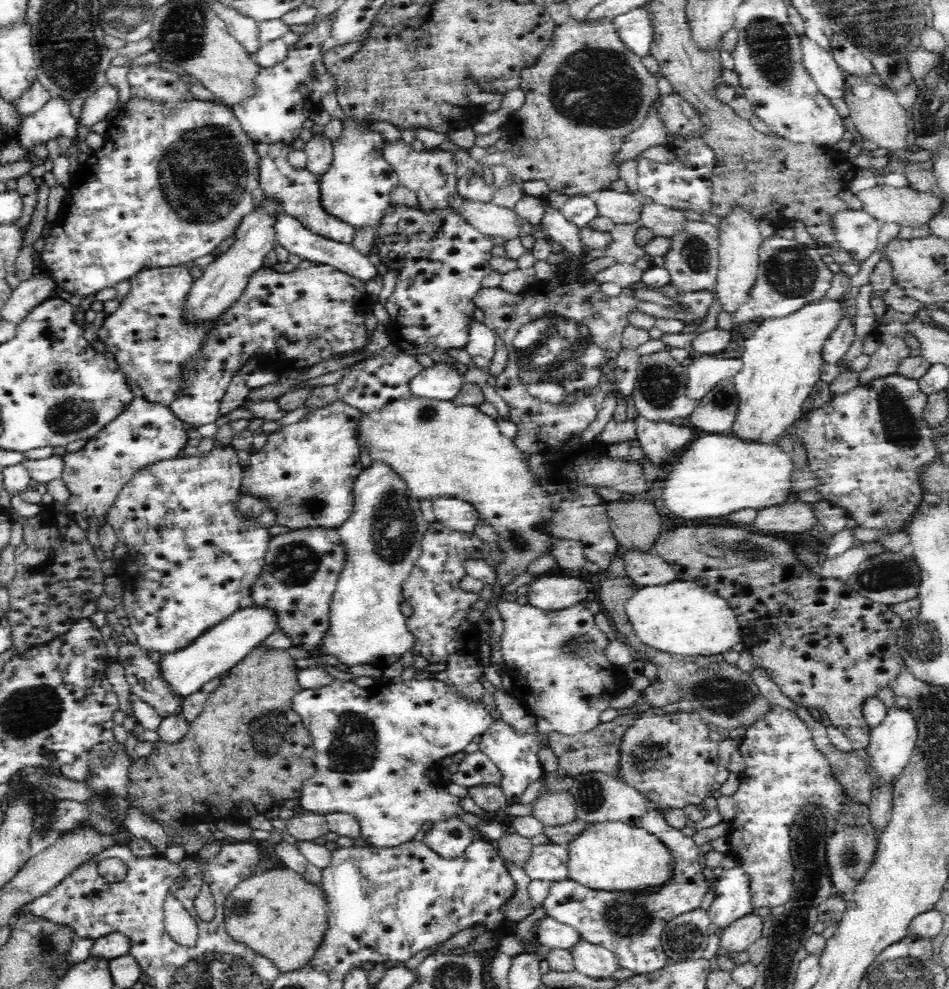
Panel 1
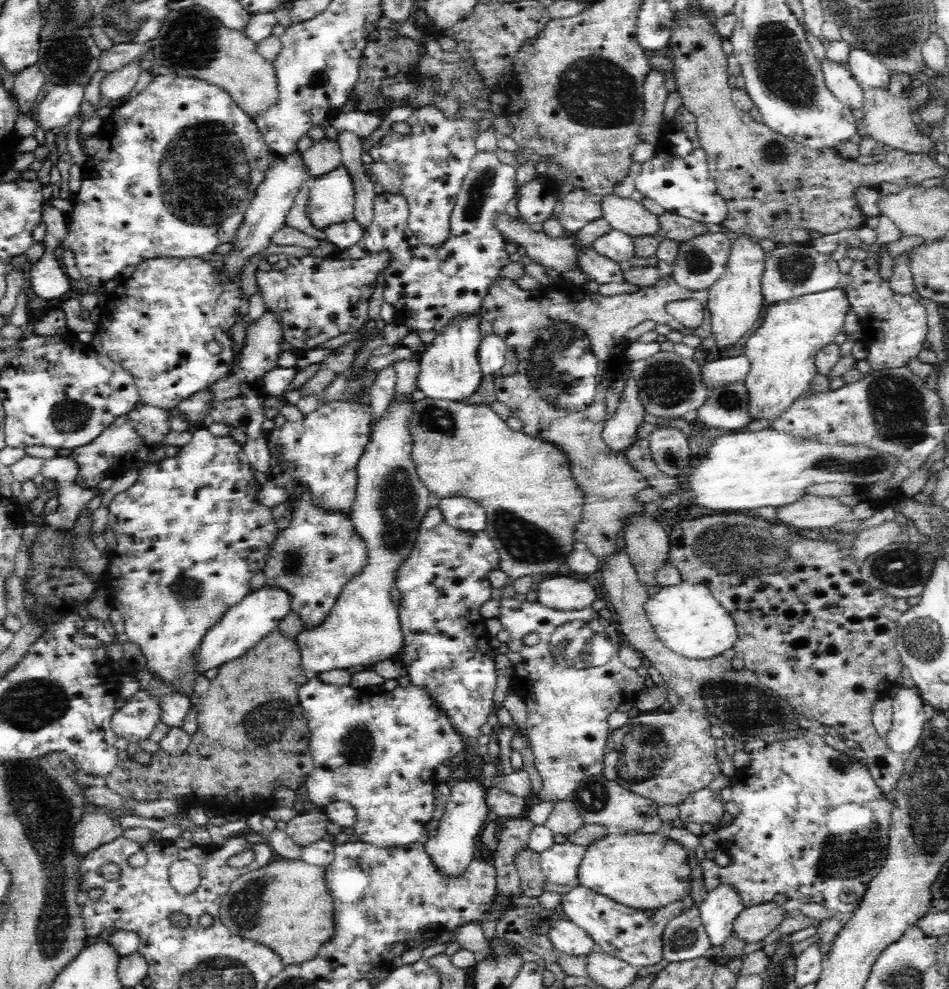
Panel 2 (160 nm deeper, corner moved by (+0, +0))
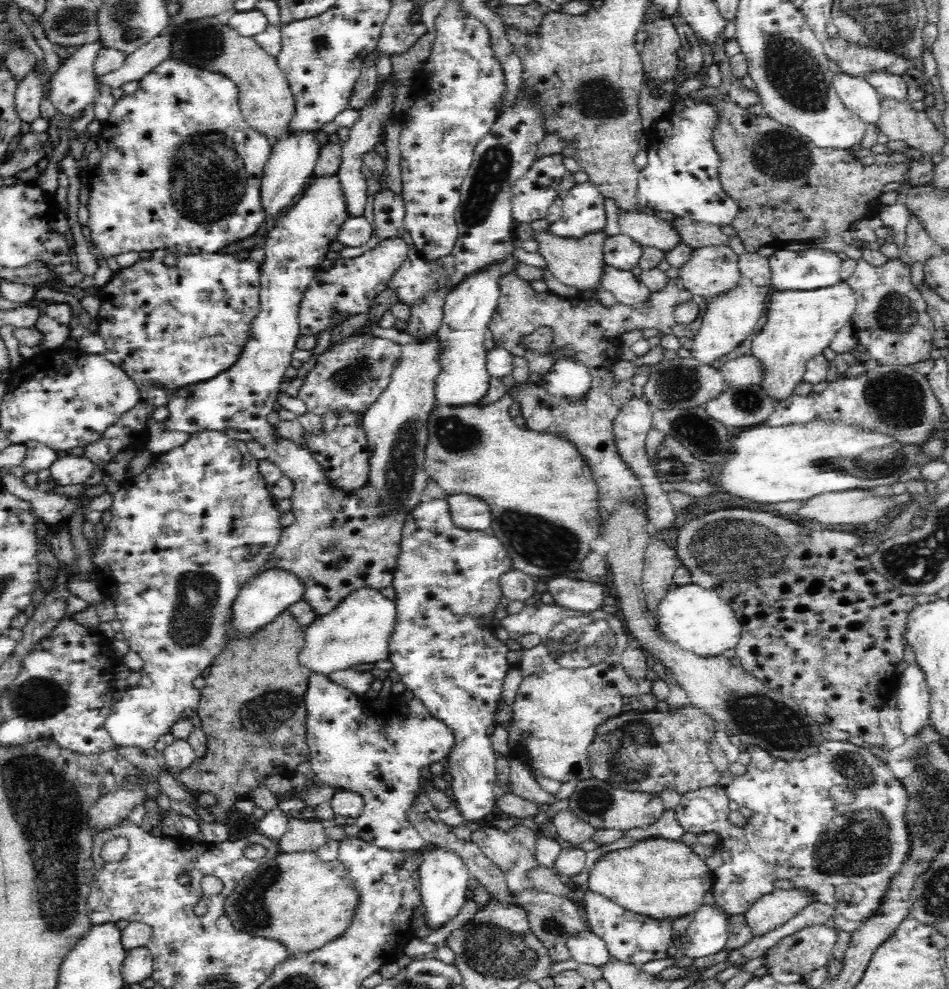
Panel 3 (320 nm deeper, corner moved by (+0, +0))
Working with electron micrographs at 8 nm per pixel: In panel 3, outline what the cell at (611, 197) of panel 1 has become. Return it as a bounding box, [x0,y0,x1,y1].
[618,212,683,252]

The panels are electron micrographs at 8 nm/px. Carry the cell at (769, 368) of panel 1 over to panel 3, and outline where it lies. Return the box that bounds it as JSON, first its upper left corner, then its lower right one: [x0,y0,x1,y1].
[751,281,857,402]

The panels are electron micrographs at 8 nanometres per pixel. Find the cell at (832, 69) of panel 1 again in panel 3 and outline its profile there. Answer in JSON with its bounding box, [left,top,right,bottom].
[832,71,882,125]

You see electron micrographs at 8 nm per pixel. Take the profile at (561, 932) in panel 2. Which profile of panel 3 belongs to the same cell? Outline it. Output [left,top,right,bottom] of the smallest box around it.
[567,930,614,967]

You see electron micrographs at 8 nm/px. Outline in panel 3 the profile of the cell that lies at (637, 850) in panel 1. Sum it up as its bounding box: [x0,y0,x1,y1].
[585,837,712,919]

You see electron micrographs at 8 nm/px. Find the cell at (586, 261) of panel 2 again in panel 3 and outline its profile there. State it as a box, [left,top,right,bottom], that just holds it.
[600,265,652,306]

